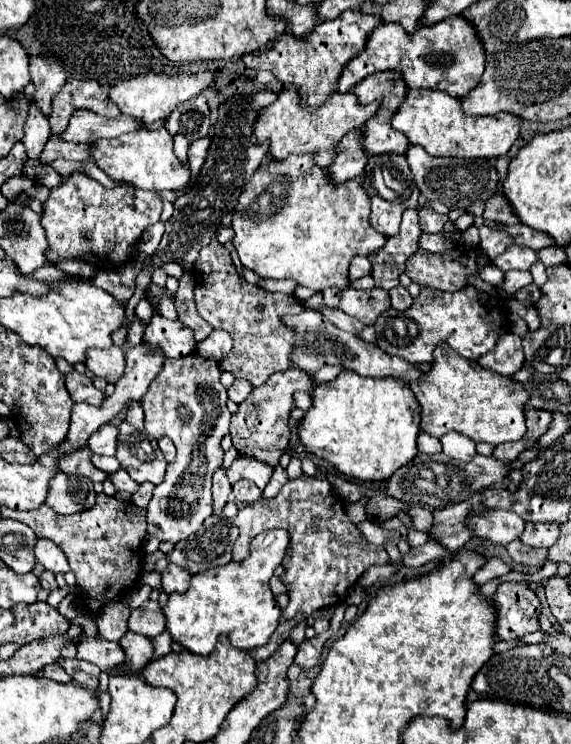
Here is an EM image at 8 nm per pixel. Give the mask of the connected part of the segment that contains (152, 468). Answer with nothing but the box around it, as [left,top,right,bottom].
[116,420,166,484]

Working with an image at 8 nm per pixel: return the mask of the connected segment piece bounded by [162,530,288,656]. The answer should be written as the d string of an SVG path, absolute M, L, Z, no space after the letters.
M266 530L252 540L248 558L198 572L192 576L190 588L184 594L170 594L162 612L166 616L166 630L174 642L200 656L214 650L220 634L226 634L232 646L246 652L264 646L280 622L280 610L274 594L270 592L268 580L274 574L274 568L282 564L286 548L288 532Z

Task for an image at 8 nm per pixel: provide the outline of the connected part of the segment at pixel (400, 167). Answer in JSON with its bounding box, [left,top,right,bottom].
[362,154,420,236]

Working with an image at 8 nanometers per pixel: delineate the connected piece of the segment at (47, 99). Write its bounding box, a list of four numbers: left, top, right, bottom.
[30,56,66,118]

